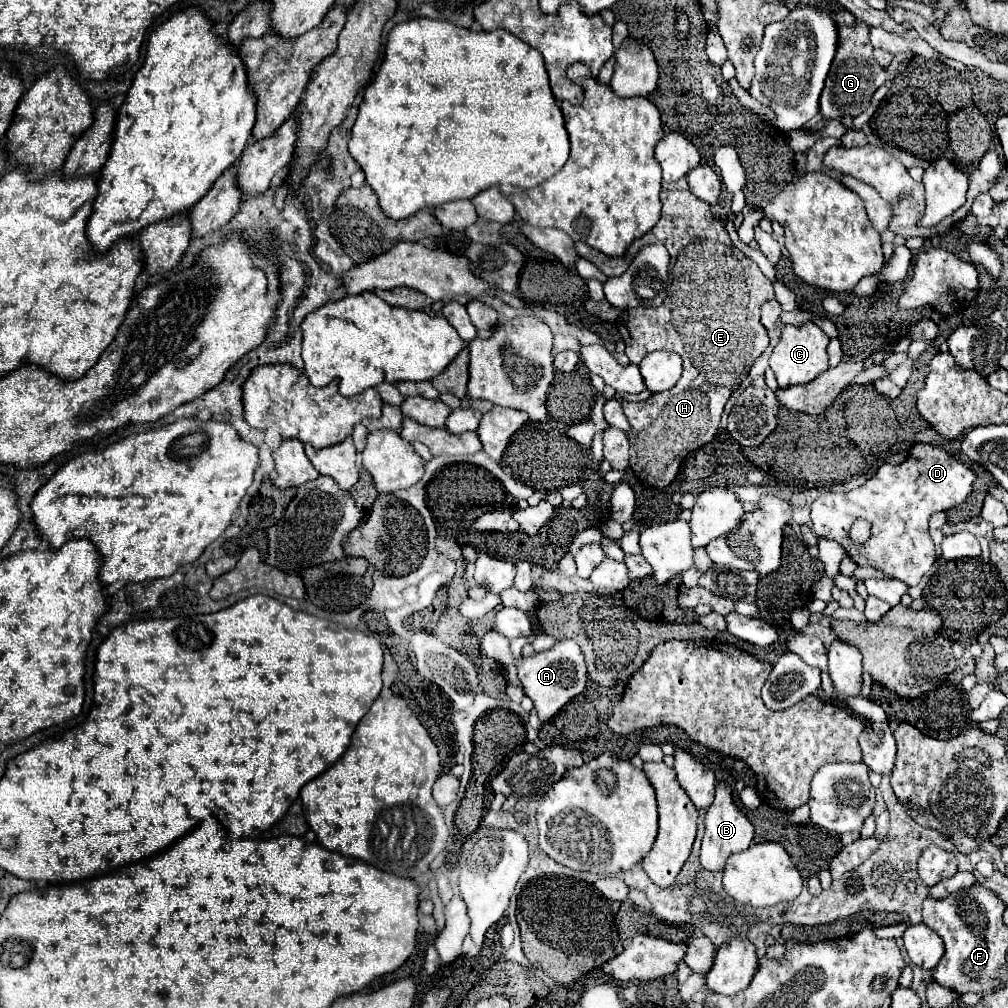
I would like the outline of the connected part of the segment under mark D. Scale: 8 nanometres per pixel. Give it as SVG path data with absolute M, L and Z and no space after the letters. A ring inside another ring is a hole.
M916 444L902 464L880 466L860 488L844 494L830 492L822 502L818 496L810 508L812 530L818 538L836 540L856 564L872 566L888 578L898 578L908 586L916 586L936 560L934 542L928 534L930 516L962 504L972 492L974 478L976 474L970 468L942 448ZM856 518L864 518L872 524L872 536L866 544L854 544L848 538L848 530Z

